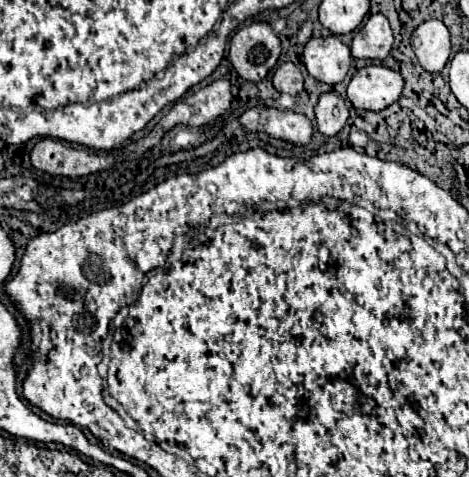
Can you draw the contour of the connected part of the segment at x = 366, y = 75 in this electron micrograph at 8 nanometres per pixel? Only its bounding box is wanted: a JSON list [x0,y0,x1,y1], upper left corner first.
[347,66,403,110]

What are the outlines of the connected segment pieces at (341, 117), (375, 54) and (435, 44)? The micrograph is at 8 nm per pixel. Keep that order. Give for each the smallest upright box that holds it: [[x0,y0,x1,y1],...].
[[315,92,349,136],[351,14,393,60],[411,20,451,74]]

